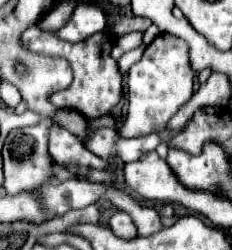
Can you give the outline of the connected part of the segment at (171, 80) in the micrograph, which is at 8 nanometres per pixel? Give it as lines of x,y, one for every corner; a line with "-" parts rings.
160,34
144,50
142,58
128,72
128,116
120,128
124,138
136,138
150,132
162,132
170,118
178,114
180,106
192,98
194,72
188,66
188,46
186,42

